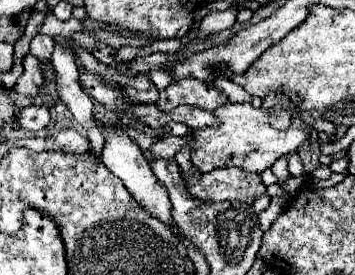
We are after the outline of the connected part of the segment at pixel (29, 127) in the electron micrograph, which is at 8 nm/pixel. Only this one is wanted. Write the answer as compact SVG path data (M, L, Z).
M31 105L19 111L17 115L17 125L23 131L41 131L43 127L49 125L49 109L45 105Z

